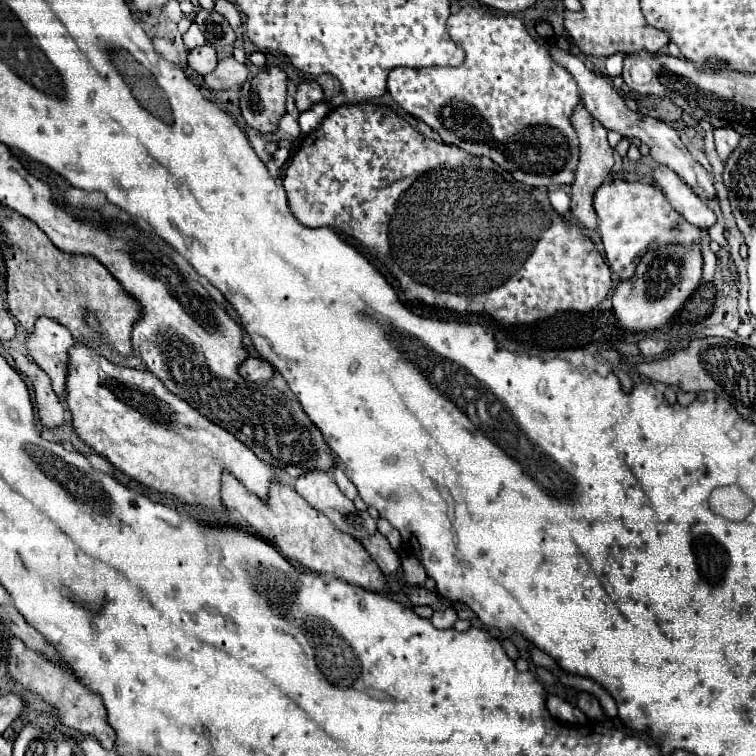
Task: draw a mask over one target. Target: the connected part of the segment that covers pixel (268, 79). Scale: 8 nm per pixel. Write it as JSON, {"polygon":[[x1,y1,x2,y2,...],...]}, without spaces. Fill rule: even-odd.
{"polygon":[[278,67,258,71,240,89,240,111,244,121,260,133,276,133,280,117,286,113,286,73]]}

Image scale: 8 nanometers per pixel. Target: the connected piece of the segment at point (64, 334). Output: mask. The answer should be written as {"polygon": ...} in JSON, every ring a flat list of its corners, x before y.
{"polygon":[[38,317,30,333,26,333,26,349,42,371,52,379,58,397,64,397,68,373,68,349,76,343,70,331,50,317]]}

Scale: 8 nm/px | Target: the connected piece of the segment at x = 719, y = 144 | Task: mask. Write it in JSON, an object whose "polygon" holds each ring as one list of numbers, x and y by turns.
{"polygon":[[720,127,720,129,714,129,714,139,716,139,716,151,720,159,726,161,732,149,738,145,740,135,732,127]]}

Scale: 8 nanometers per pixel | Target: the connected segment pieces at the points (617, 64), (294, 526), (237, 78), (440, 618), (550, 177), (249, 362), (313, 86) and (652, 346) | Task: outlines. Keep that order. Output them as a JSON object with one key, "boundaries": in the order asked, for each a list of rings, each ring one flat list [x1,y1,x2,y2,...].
{"boundaries":[[[616,53,612,57,606,59,606,71,610,77,618,77,622,73,622,65,624,65,624,53]],[[224,471,220,497,230,511,240,513,246,519,246,523,252,527,252,531,260,535,262,539,266,539,270,545,274,545,286,559,294,559,320,575,338,577,346,583,352,583,370,591,386,589,384,575,374,563,374,559,366,553,366,549,358,541,354,541,350,535,336,531,336,527,332,527,332,521,326,519,326,515,320,515,320,511,310,507,308,501,296,493,292,483,284,479,272,481,268,499,264,501,258,495,252,495,232,473]],[[224,57,218,61,218,67,204,77,206,85,214,91,240,87,248,79,250,71,244,63,238,63,234,57]],[[446,607,446,609,440,609,440,611,434,611,432,615,432,625,438,627,438,629,450,629,454,623,456,623,456,611,452,607]],[[462,7,456,15,448,17,446,25,448,25,448,33,454,37,454,41,466,51,464,65,460,65,460,67,424,67,424,69,410,69,410,67,392,69,390,75,388,75,388,93,394,99,394,103,398,103,408,115,422,119,426,125,430,125,434,131,438,131,438,135,442,137,444,143,456,145,456,147,460,147,460,149,464,149,472,155,478,155,478,157,480,155,490,157,494,163,504,167,504,171,512,173,516,181,522,181,526,185,540,187,540,189,546,189,552,183,554,185,570,185,574,181,574,171,576,171,576,165,578,165,578,135,576,135,576,131,570,123,570,117,580,103,580,91,578,91,578,85,572,79,572,75,568,75,562,67,558,67,550,59,546,47,536,45,536,41,528,35,524,23,514,15,492,13,492,11,486,11,486,9,480,9,480,7]],[[248,357,242,365,240,365,240,375,248,381,268,381,274,375,274,369,270,367,270,363,266,363,264,359,258,357]],[[304,81,304,83,298,85,298,91,296,91,296,107,298,107,298,111,310,109,314,103,318,103,322,99,324,99,322,87,316,81]],[[646,336,638,343,640,353,645,357,654,357,663,353,666,348,666,342,652,336]]]}

